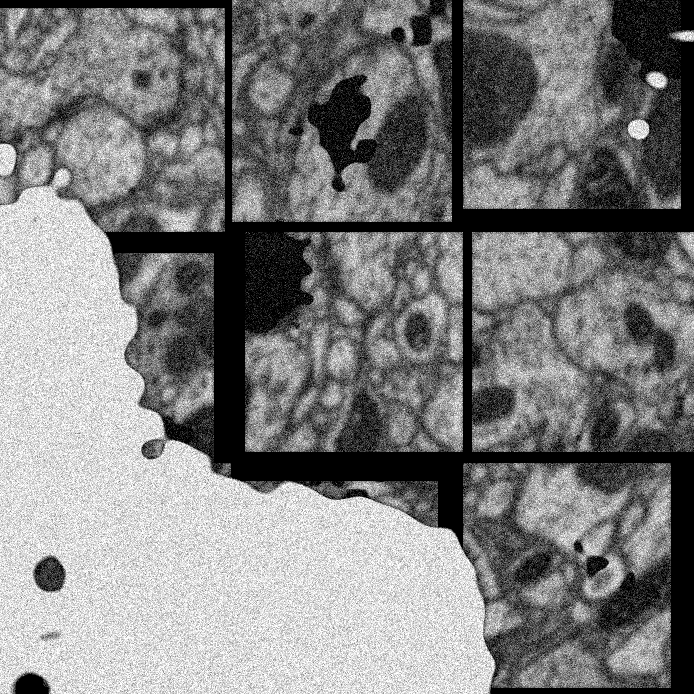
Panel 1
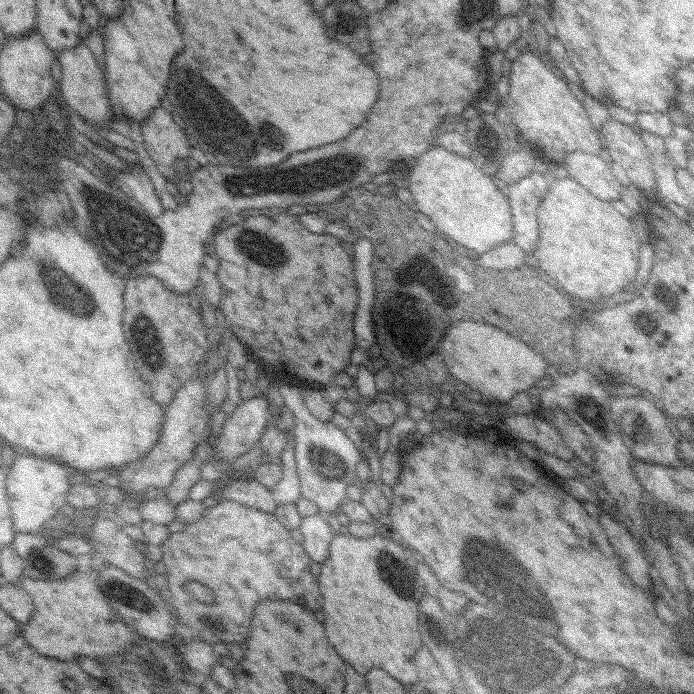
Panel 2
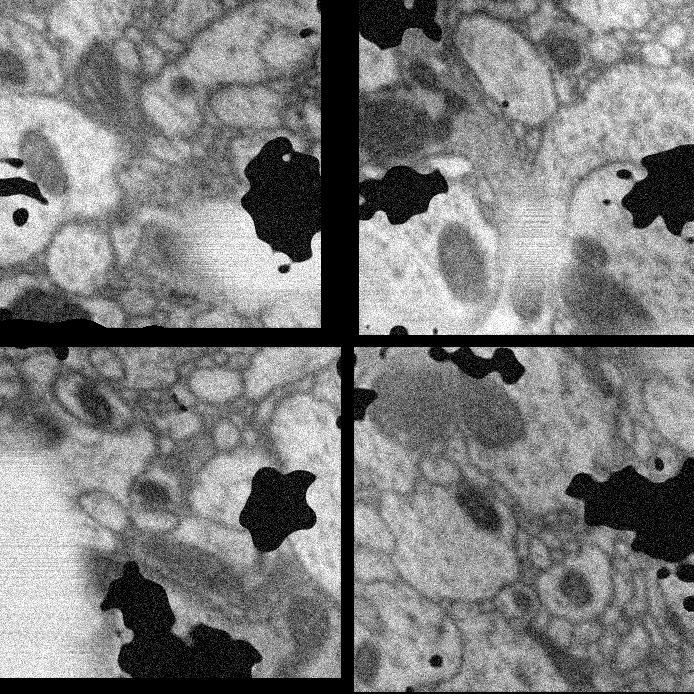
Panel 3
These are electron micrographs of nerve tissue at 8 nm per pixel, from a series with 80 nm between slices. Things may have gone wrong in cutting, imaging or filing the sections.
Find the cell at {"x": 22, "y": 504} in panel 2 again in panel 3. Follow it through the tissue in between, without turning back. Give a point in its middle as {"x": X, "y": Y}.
{"x": 238, "y": 487}

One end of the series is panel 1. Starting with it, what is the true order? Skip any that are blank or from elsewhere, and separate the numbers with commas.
1, 3, 2

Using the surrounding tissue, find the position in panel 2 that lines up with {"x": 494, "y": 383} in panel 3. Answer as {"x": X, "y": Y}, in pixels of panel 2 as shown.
{"x": 524, "y": 570}

